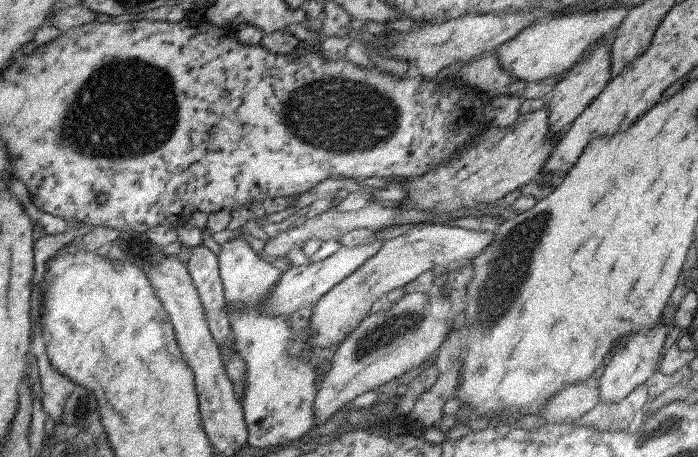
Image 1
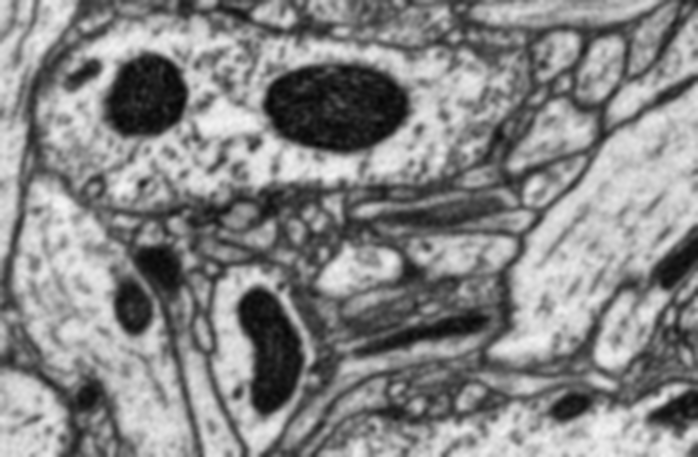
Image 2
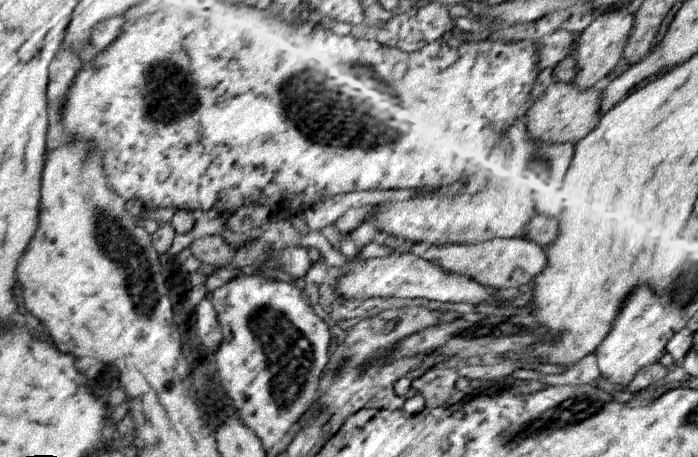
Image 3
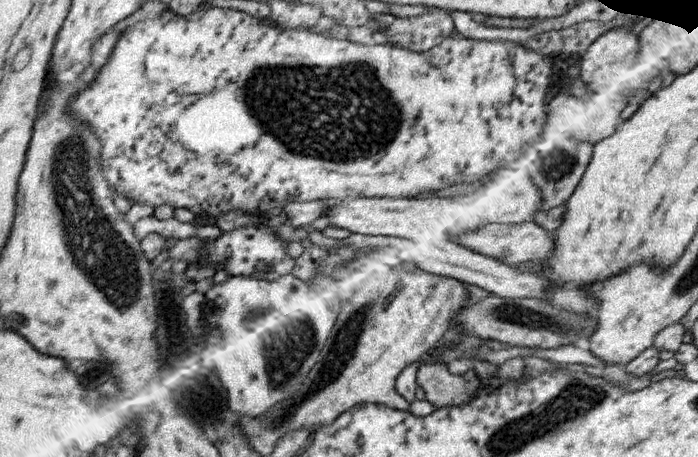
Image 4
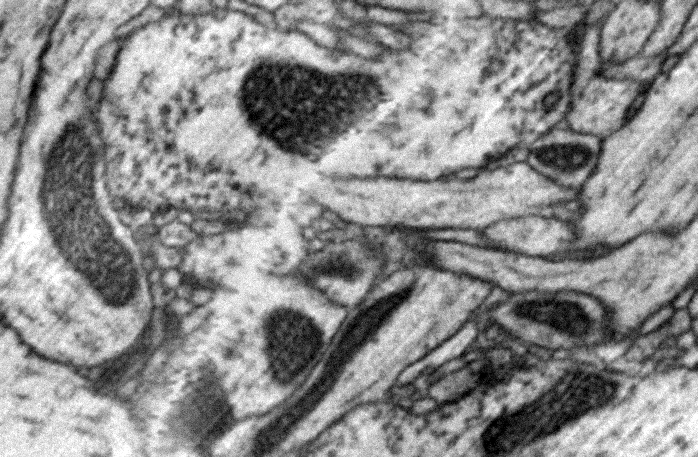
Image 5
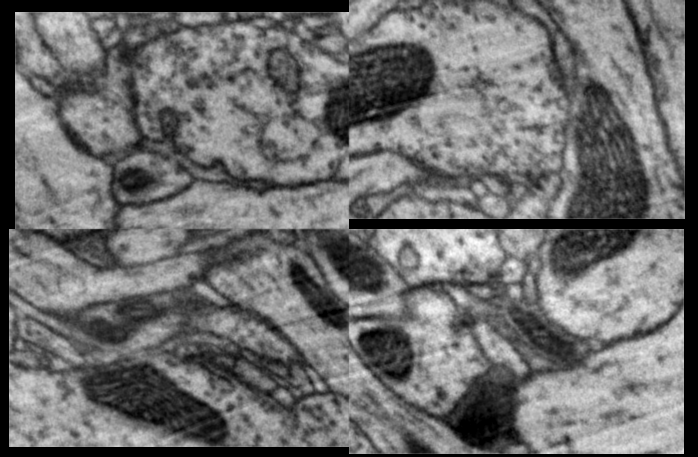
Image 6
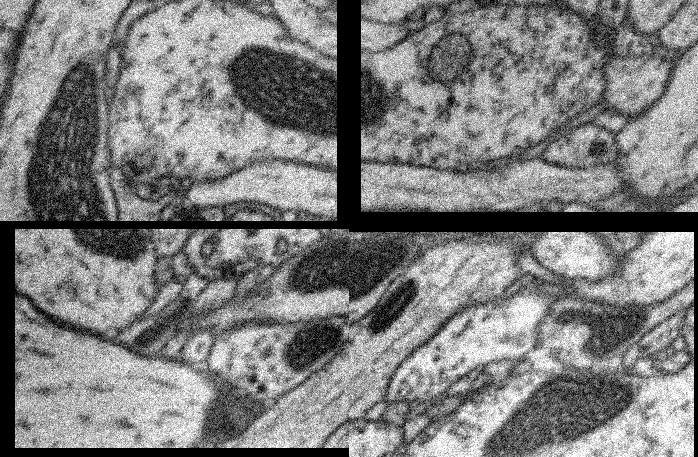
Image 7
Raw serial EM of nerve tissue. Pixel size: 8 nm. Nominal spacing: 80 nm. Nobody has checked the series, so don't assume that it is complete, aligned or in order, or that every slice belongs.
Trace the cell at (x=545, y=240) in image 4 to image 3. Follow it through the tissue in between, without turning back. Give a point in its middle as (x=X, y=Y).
(x=505, y=265)

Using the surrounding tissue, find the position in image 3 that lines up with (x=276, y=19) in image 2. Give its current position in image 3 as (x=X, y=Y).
(x=283, y=12)

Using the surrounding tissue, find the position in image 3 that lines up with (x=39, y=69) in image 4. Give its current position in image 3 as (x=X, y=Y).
(x=45, y=63)

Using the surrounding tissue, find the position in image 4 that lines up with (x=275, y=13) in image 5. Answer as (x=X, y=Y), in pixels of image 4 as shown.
(x=271, y=9)

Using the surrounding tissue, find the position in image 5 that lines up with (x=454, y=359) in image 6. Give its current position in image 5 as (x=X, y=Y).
(x=227, y=349)

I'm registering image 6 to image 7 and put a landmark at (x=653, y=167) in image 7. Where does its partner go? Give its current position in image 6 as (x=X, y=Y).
(x=65, y=208)

